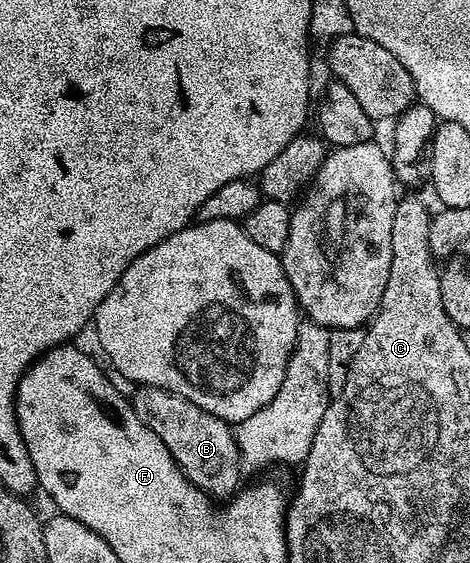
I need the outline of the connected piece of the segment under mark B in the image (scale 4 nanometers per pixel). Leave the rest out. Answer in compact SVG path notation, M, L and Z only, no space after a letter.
M142 386L135 392L137 394L131 395L130 404L138 420L142 420L142 424L146 424L162 444L166 444L181 472L213 500L224 500L234 494L241 485L242 467L233 427L169 390Z

